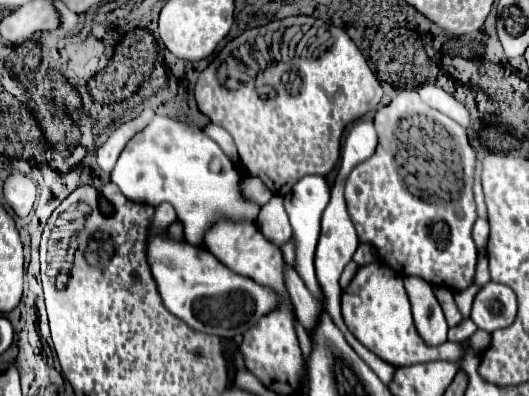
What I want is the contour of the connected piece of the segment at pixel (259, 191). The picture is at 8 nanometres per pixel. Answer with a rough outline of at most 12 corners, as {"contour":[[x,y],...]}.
{"contour":[[255,176],[241,180],[241,194],[257,206],[273,198],[263,180]]}

